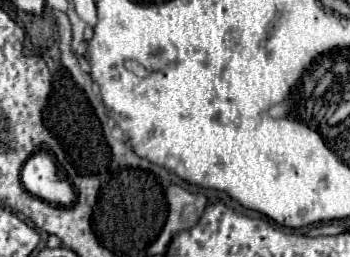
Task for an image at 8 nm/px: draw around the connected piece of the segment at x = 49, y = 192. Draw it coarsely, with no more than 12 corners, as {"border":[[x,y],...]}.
{"border":[[47,149],[23,165],[25,189],[71,207],[75,189]]}

